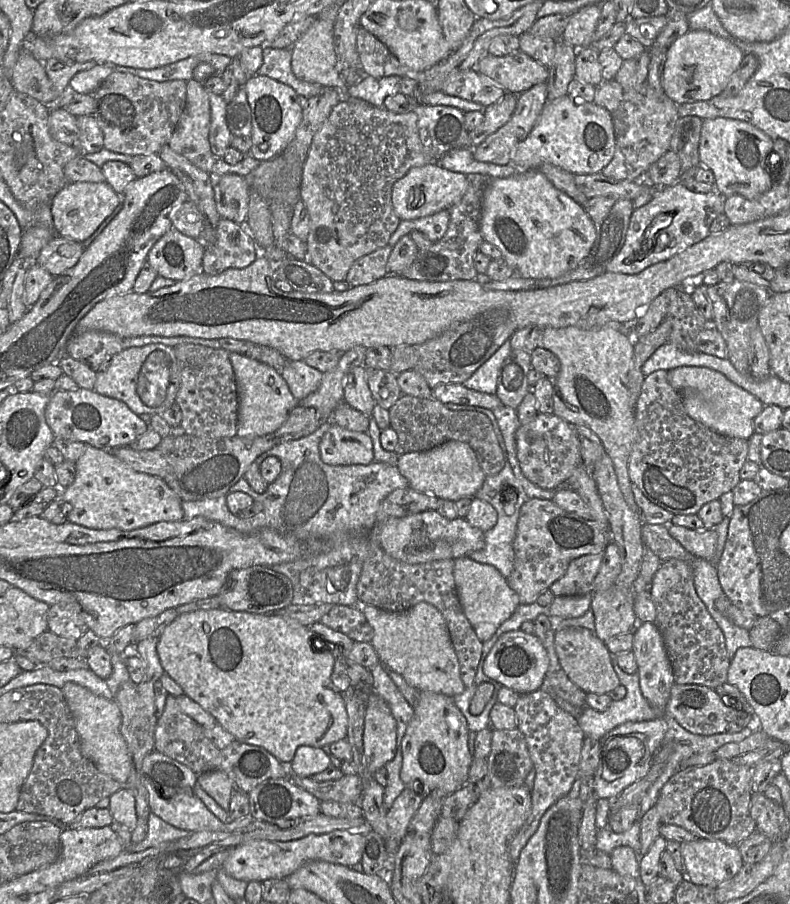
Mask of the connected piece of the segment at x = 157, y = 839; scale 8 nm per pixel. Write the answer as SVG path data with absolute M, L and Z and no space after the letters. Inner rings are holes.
M151 812L148 816L148 833L144 840L136 844L132 843L125 851L142 852L148 848L175 842L181 838L190 836L192 833L176 828Z

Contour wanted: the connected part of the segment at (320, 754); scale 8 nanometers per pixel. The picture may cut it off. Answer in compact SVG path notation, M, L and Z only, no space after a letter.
M303 745L297 748L288 770L293 775L307 778L326 770L331 765L329 755L322 748Z

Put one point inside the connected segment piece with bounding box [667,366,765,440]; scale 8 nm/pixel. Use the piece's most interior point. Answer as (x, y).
(710, 398)

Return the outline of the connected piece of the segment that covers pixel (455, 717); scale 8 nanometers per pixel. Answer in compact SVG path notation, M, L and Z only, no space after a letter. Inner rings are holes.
M421 691L414 709L414 715L409 722L402 739L402 766L400 778L407 788L421 793L425 798L433 791L444 791L452 794L468 782L469 769L474 758L468 745L470 729L465 716L455 705L453 697L431 691Z

